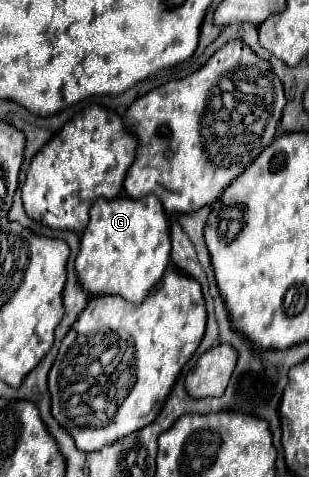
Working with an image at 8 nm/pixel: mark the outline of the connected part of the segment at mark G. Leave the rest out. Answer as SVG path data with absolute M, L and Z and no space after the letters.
M148 195L140 201L128 197L112 201L96 199L80 243L76 273L84 291L90 295L120 295L136 305L140 305L160 281L170 259L168 219L156 195Z

